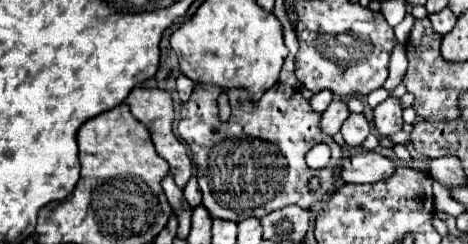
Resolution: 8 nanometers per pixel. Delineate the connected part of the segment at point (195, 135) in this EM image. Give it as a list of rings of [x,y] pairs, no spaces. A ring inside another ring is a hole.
[[[278,82],[256,104],[248,102],[248,94],[242,90],[228,90],[232,110],[228,122],[222,122],[218,116],[218,94],[216,86],[196,84],[190,100],[182,104],[178,118],[178,134],[192,152],[204,208],[212,218],[240,222],[250,216],[262,218],[288,204],[310,208],[324,200],[328,192],[334,192],[342,148],[320,132],[320,114],[310,108],[310,102],[298,90]],[[320,142],[332,150],[330,166],[310,170],[304,156]],[[311,177],[320,180],[320,189],[315,192],[308,187]]]

